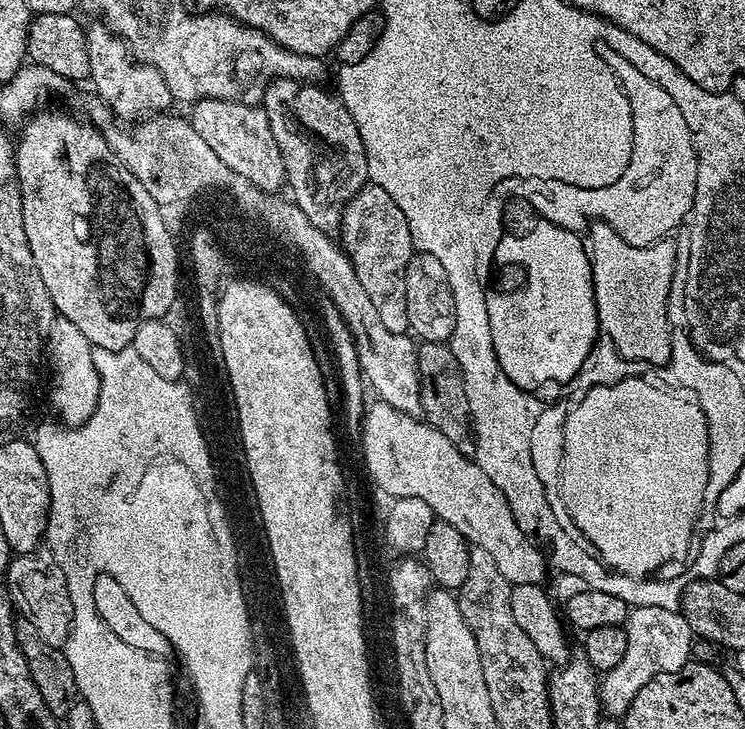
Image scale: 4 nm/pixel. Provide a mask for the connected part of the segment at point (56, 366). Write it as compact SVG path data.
M57 315L52 320L44 352L47 363L48 360L52 363L52 408L60 415L58 420L61 425L78 428L94 414L96 403L99 400L99 374L92 361L93 347L93 344L86 338L86 334L82 334L82 330L78 330L78 326L66 319L65 316Z

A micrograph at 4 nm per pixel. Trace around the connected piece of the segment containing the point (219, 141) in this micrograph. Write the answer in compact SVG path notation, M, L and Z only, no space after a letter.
M197 100L191 105L190 123L202 136L206 146L234 170L242 174L254 186L264 192L279 193L285 187L284 163L274 133L270 130L270 118L263 107L254 104L235 104L229 100Z

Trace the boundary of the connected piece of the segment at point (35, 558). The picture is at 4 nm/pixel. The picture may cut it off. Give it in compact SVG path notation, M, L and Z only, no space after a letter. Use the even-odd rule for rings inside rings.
M45 549L33 553L15 555L4 574L10 585L14 586L14 602L21 617L33 623L38 636L50 646L63 649L72 628L73 603L70 602L69 587L65 574Z

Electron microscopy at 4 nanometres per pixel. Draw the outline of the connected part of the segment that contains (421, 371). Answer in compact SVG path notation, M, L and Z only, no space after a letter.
M421 343L416 349L418 358L418 374L420 375L420 407L422 416L432 427L437 428L459 452L468 454L474 448L474 433L472 431L472 415L466 402L469 385L464 383L464 375L458 366L458 358L452 353L447 343Z

